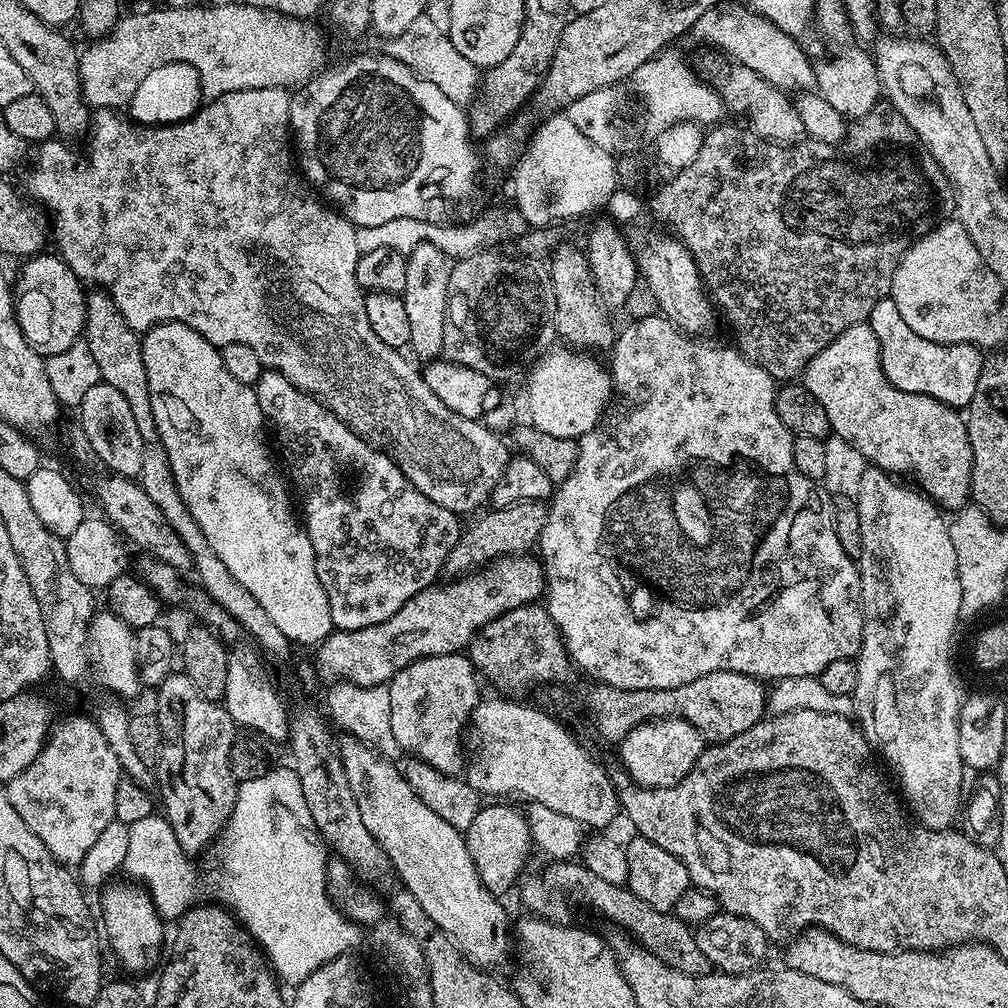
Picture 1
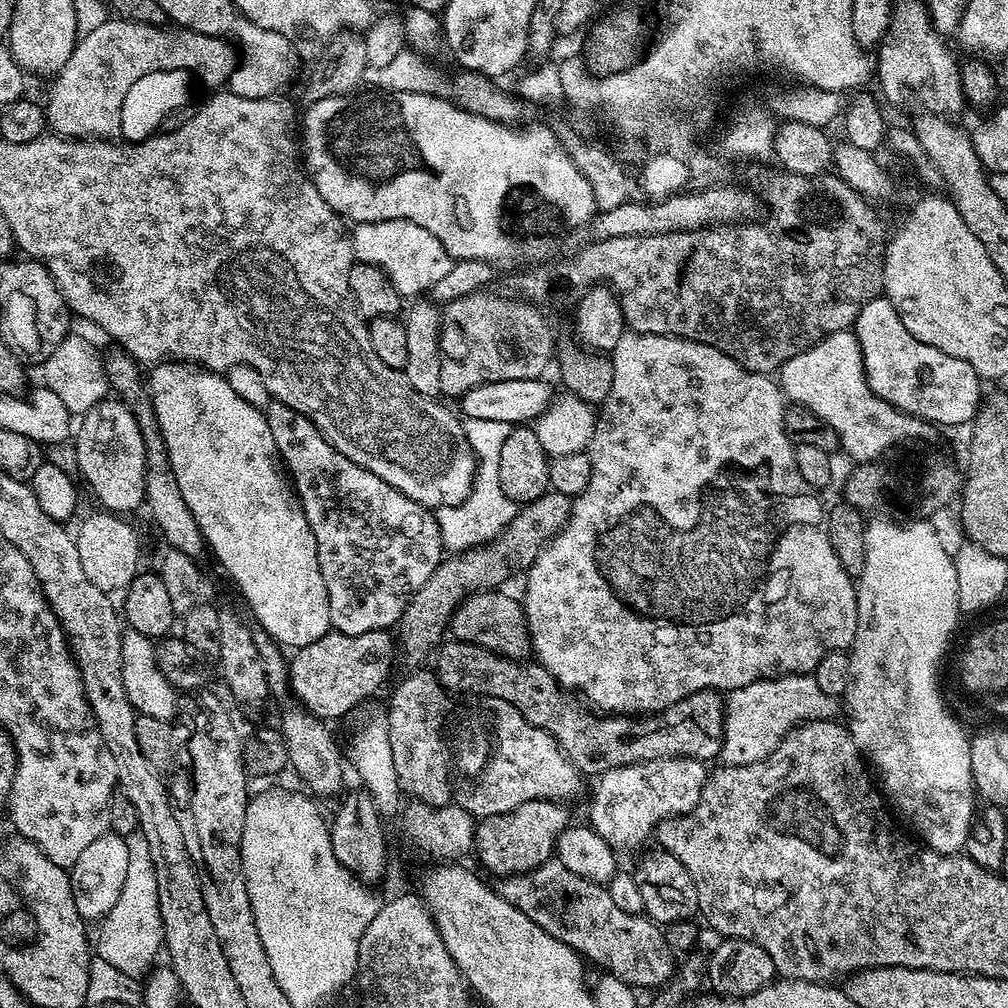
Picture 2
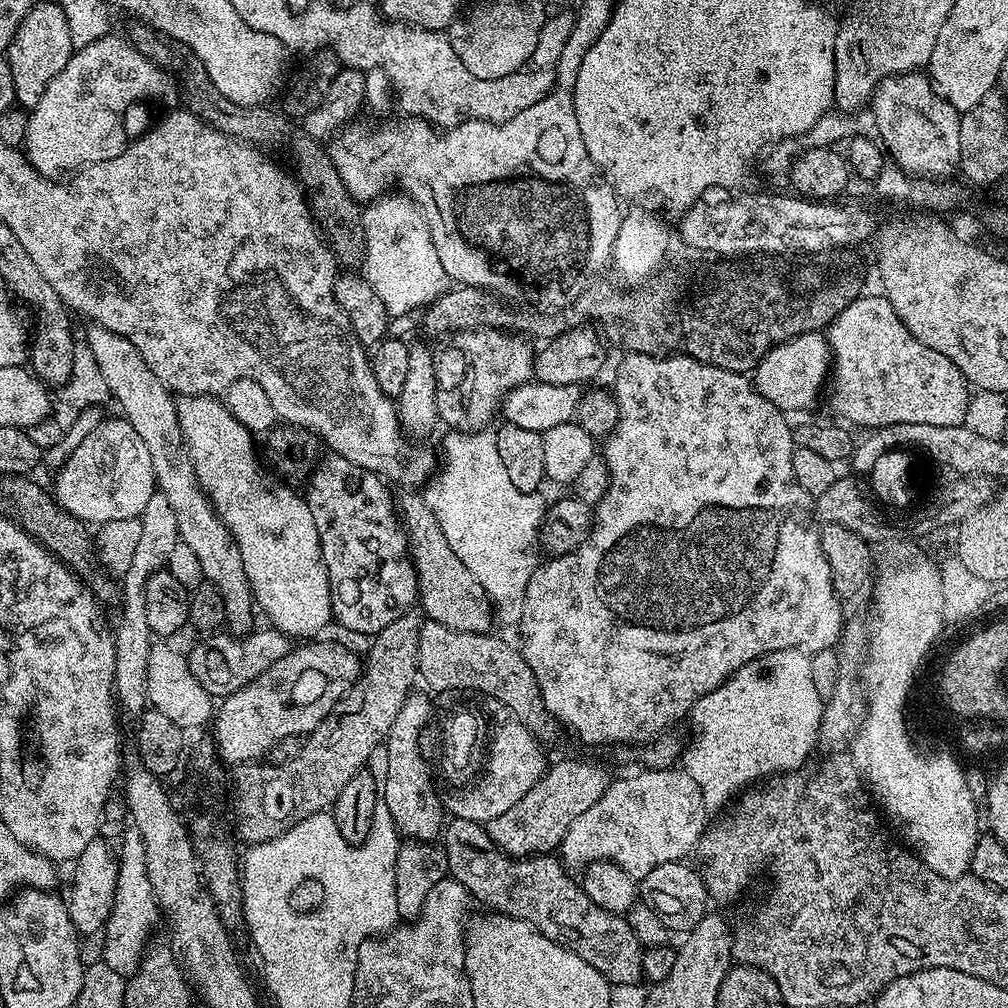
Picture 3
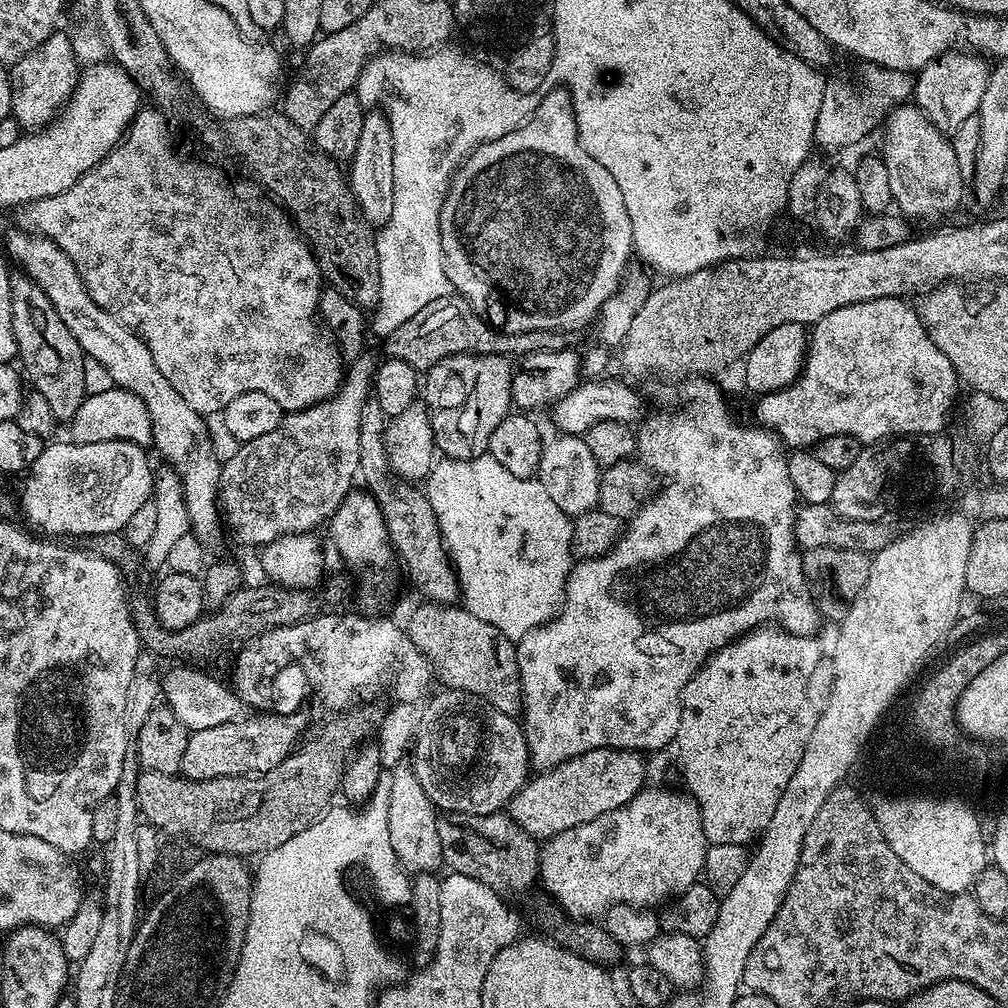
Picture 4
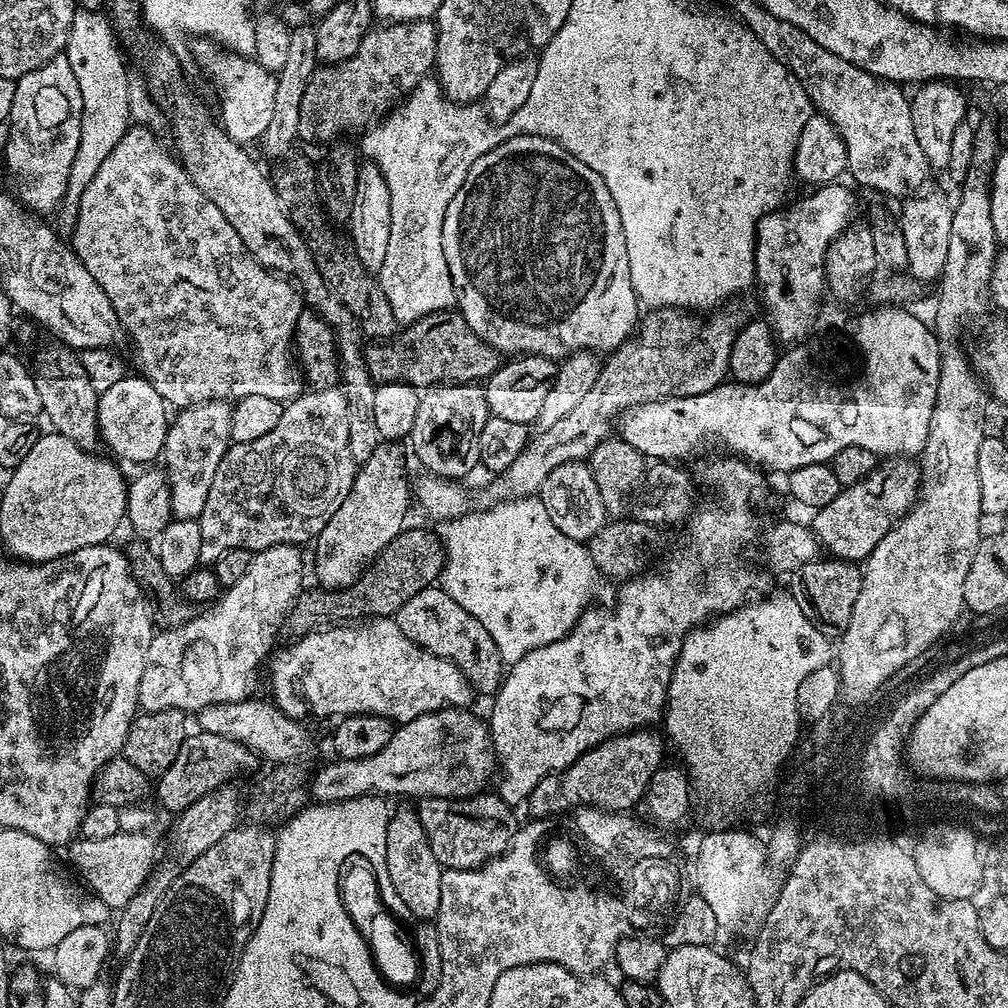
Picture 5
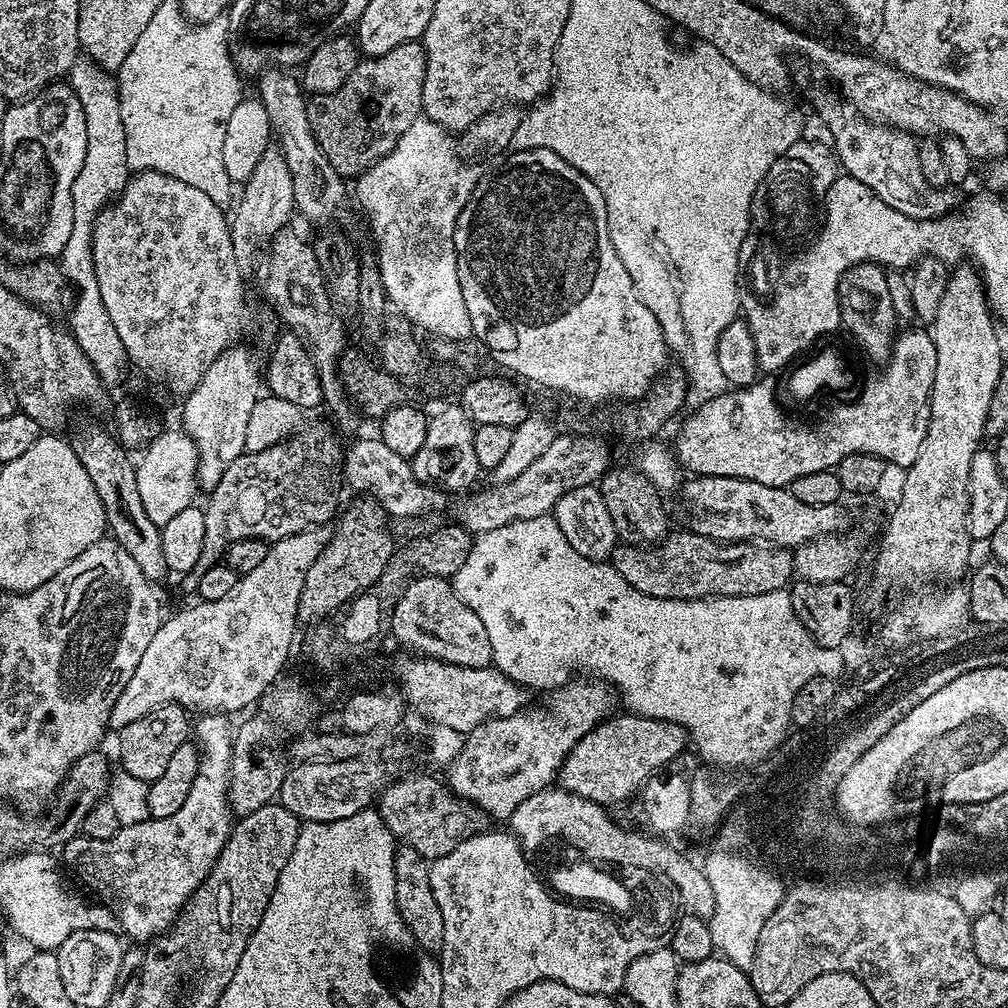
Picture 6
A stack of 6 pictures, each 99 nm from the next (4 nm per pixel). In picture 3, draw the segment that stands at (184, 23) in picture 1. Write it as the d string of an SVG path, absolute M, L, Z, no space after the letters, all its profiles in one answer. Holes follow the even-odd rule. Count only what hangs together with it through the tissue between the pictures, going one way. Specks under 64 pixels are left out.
M105 34L90 42L90 46L75 49L66 66L62 66L62 74L51 80L50 86L46 86L46 91L42 93L42 98L38 98L38 102L27 113L28 125L22 151L33 170L41 176L60 178L88 168L91 164L106 162L106 158L118 158L118 154L122 154L130 143L126 127L130 102L143 100L148 92L156 92L156 84L160 84L163 70L147 60L123 35Z

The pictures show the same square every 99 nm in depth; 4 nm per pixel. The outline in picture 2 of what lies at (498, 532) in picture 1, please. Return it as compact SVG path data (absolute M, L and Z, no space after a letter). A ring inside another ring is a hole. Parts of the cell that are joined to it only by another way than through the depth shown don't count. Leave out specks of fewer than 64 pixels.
M549 490L534 502L523 505L517 511L515 518L504 527L503 532L496 539L481 544L479 548L468 548L464 552L449 555L441 560L440 565L434 570L434 574L430 574L430 578L426 578L426 586L422 586L422 590L418 590L418 594L414 594L414 598L408 603L404 613L400 615L398 648L399 651L401 648L408 655L409 662L416 664L419 660L426 659L428 651L430 651L430 656L433 649L441 643L442 637L440 635L446 632L446 625L451 621L453 612L465 597L474 592L499 589L501 587L500 583L511 572L527 573L529 566L534 562L534 558L538 558L540 551L560 533L566 526L566 522L572 517L572 502L573 497Z

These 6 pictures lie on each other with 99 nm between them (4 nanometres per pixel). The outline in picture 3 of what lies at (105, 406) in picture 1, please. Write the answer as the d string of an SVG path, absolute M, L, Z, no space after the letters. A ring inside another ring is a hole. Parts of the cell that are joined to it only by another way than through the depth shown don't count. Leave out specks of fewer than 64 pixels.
M104 418L92 434L83 439L64 465L55 473L54 499L61 508L89 526L138 518L146 502L157 492L154 466L142 437L123 418Z

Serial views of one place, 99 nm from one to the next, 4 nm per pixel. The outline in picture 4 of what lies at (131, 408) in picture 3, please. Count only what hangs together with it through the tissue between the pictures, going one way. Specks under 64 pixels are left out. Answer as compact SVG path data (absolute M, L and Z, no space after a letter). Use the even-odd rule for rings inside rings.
M28 230L23 231L9 234L7 259L12 264L16 263L19 271L29 276L46 294L46 298L50 298L50 302L54 302L54 310L58 310L58 318L62 318L62 322L66 322L66 327L70 329L70 334L74 334L74 338L78 338L78 346L82 346L85 357L102 362L102 366L106 366L115 387L132 391L145 403L152 427L151 447L156 447L160 451L161 458L164 459L163 463L178 474L182 494L186 498L191 535L197 536L203 542L210 542L219 534L220 530L222 532L220 505L217 504L222 460L221 457L216 457L216 452L212 449L212 440L208 437L208 424L204 421L207 419L201 413L196 412L194 406L187 404L182 399L182 394L178 394L178 390L174 390L174 386L170 386L170 382L166 382L162 370L158 370L158 366L154 366L154 358L150 354L146 342L142 342L140 335L127 328L114 314L110 314L102 306L98 306L98 302L94 302L94 298L90 298L74 262L70 262L67 254L49 236L39 236Z

